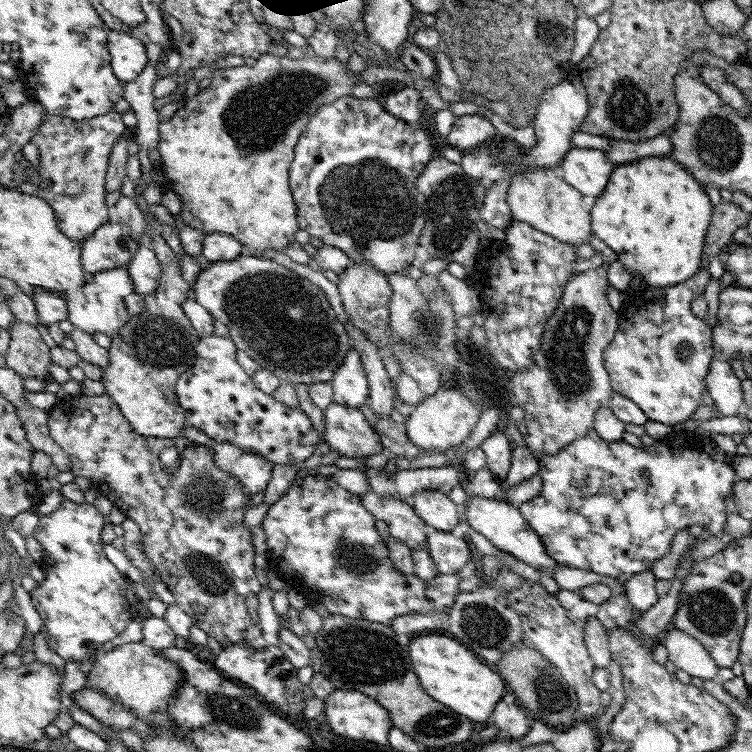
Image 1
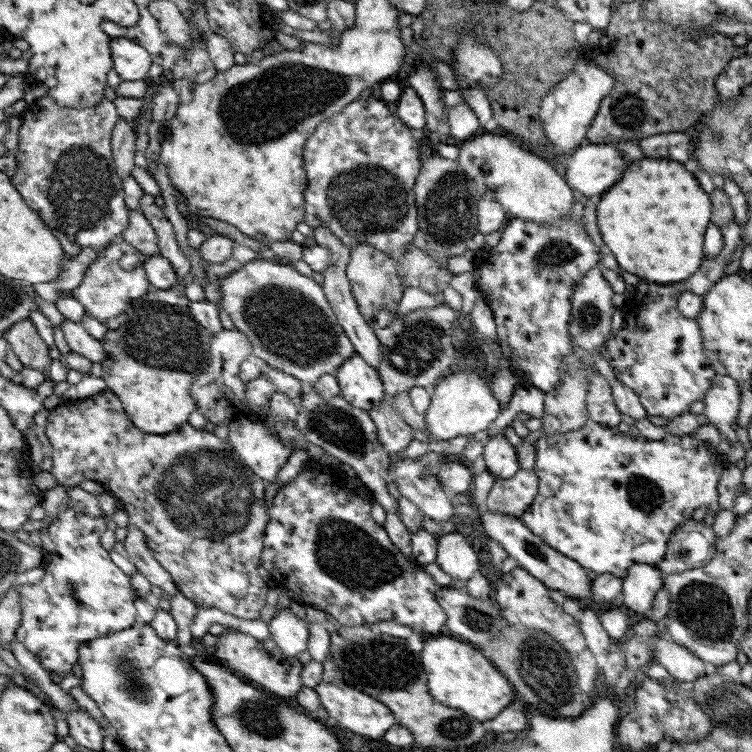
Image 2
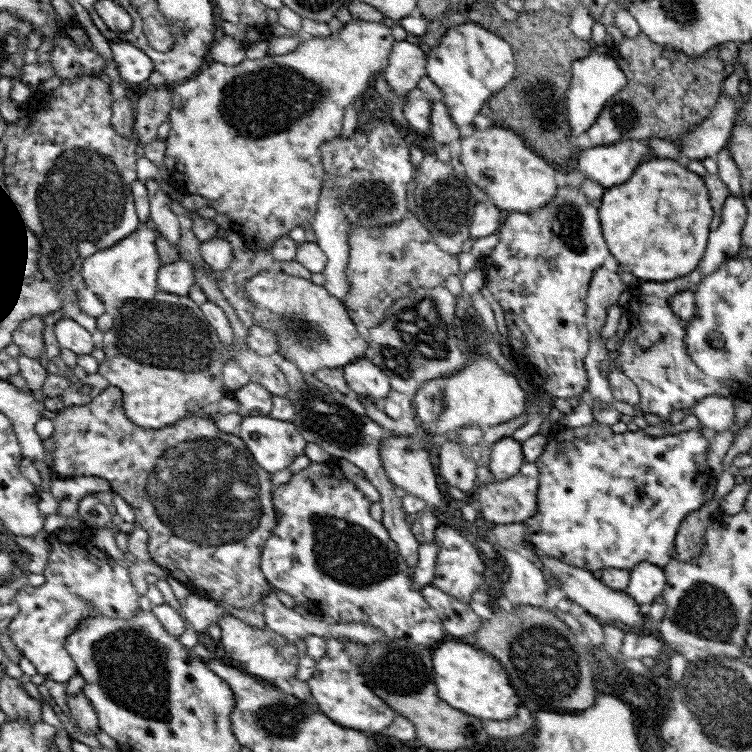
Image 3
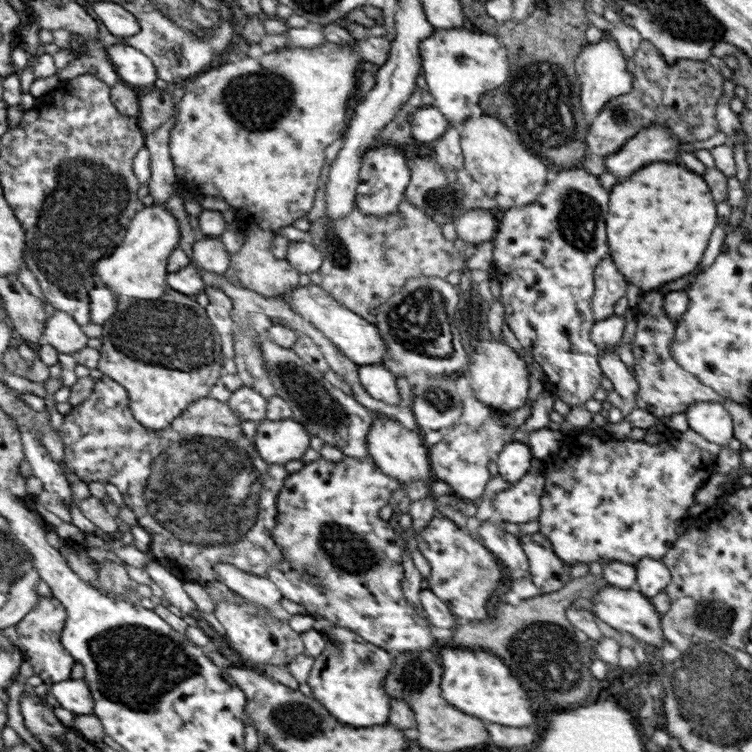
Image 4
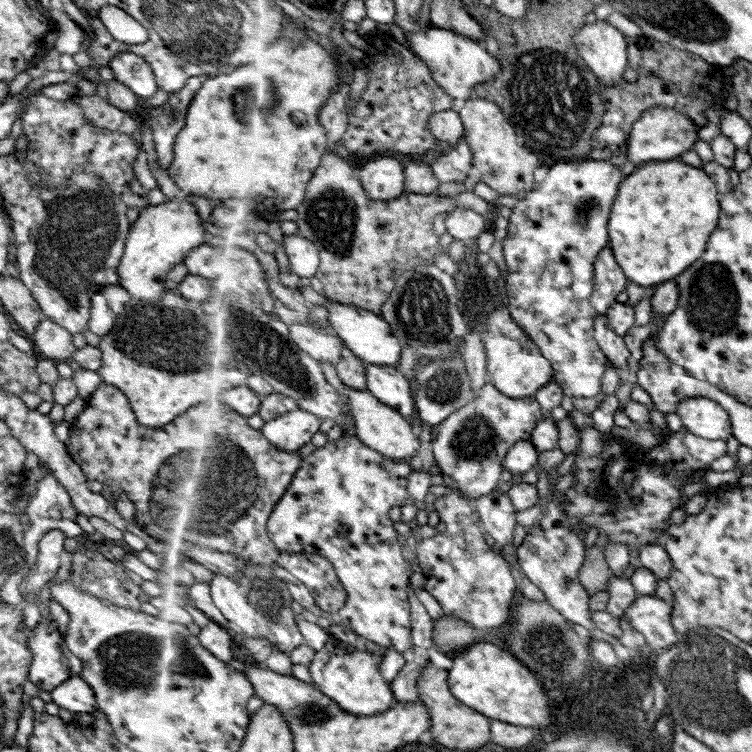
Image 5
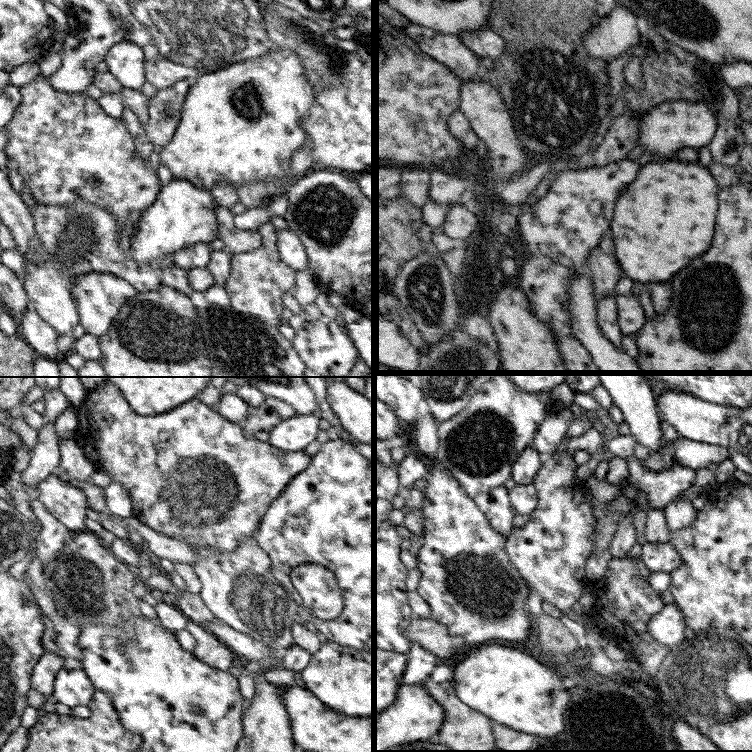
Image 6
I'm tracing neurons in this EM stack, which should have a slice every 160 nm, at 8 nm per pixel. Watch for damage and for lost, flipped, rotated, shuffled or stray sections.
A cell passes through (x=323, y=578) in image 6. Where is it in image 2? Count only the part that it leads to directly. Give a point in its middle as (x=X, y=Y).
(x=205, y=516)

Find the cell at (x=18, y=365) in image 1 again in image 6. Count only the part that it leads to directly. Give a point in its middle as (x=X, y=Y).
(x=1, y=280)

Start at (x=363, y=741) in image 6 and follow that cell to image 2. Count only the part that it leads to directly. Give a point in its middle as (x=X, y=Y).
(x=271, y=741)

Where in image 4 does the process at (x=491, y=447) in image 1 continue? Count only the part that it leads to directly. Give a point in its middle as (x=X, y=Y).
(x=515, y=459)

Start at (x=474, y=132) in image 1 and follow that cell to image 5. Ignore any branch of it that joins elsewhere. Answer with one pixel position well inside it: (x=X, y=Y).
(x=458, y=64)

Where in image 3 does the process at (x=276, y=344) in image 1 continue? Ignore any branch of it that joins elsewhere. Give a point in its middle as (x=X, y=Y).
(x=315, y=330)

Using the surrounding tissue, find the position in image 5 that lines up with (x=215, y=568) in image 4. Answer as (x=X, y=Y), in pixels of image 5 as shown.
(x=216, y=563)

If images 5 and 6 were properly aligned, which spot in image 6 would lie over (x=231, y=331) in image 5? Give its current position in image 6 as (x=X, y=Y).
(x=227, y=336)

